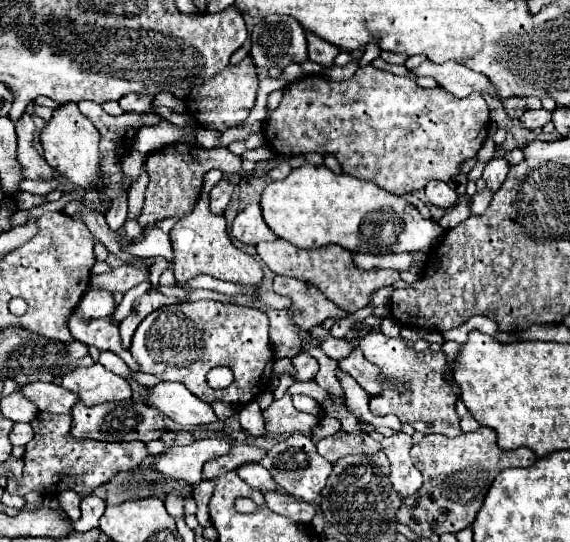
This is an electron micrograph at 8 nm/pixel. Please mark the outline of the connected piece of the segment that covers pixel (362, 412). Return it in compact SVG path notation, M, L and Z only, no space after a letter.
M337 367L335 375L337 375L337 379L339 379L339 383L341 383L343 391L345 391L345 407L349 409L351 415L355 415L359 421L371 423L375 427L385 425L385 427L391 427L391 429L399 431L401 423L399 423L397 417L387 417L387 419L385 417L375 417L369 411L369 399L371 399L371 395L365 389L361 389L361 385L357 385L357 381L349 373L345 373L345 371L341 371Z

